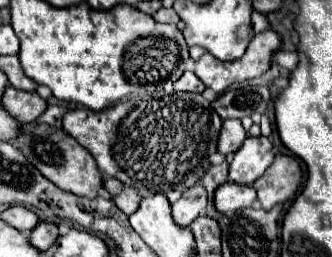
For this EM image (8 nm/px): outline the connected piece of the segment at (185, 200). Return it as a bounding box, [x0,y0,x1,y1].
[173,185,207,227]

